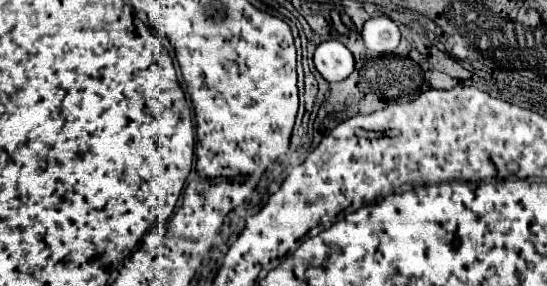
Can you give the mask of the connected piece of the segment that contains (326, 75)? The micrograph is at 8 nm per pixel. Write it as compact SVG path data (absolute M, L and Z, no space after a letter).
M325 41L315 49L315 67L321 77L329 83L343 81L353 71L353 55L351 51L339 41Z

